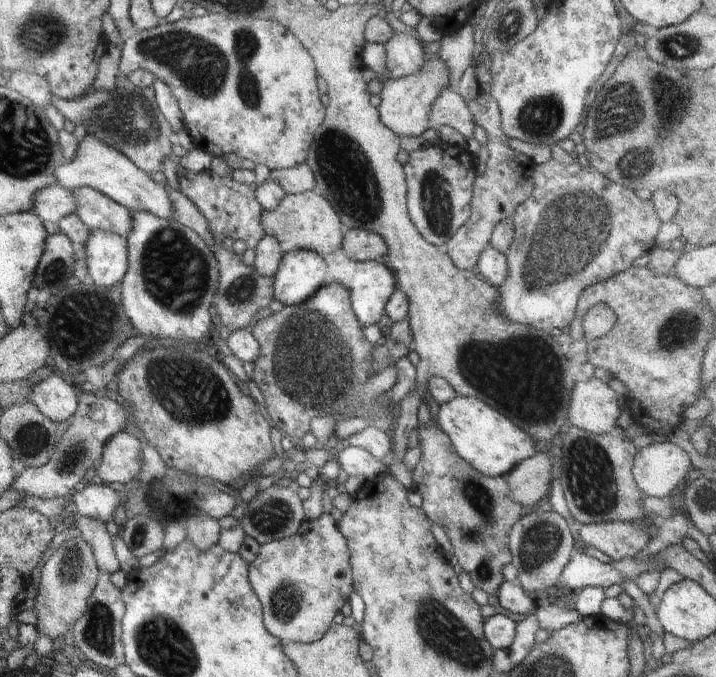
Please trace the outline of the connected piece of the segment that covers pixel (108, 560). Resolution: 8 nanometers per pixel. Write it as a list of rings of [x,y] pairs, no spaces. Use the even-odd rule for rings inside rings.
[[[79,515],[76,524],[81,530],[81,537],[92,549],[92,554],[99,572],[107,575],[114,574],[120,570],[118,558],[112,548],[112,537],[106,531],[106,524],[98,519]]]

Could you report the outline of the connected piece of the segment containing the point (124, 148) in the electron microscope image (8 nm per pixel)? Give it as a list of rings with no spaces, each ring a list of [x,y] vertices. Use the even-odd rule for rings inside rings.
[[[130,83],[124,86],[116,86],[106,91],[94,91],[82,100],[60,99],[53,96],[53,106],[77,125],[84,124],[87,126],[87,132],[97,136],[102,142],[112,145],[116,150],[125,154],[140,170],[149,175],[152,172],[161,170],[161,164],[165,159],[164,156],[172,156],[172,145],[176,141],[172,129],[168,126],[167,120],[160,112],[155,101],[153,87],[136,88]]]

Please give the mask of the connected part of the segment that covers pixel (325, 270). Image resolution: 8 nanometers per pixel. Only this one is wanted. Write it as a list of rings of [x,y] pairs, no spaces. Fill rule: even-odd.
[[[306,249],[290,251],[283,254],[274,278],[275,299],[284,305],[303,303],[330,281],[341,282],[350,291],[352,310],[362,326],[376,324],[380,320],[385,304],[396,289],[396,280],[388,266],[378,261],[353,261],[342,251],[327,255]]]

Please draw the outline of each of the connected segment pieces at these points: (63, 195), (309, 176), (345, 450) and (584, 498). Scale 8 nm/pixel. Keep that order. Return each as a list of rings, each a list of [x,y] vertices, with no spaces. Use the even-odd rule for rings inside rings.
[[[56,184],[34,193],[32,212],[42,222],[58,222],[61,218],[75,213],[73,191]]]
[[[300,163],[289,169],[274,169],[265,181],[277,182],[286,192],[303,193],[316,191],[316,181],[308,163]]]
[[[342,445],[336,447],[335,451],[342,470],[349,476],[365,476],[367,480],[372,480],[387,470],[383,463],[363,448]]]
[[[568,424],[568,432],[562,431],[558,480],[570,514],[580,526],[610,521],[642,521],[649,524],[651,538],[656,535],[656,524],[651,524],[654,514],[640,506],[640,500],[646,495],[633,477],[632,467],[638,451],[634,443],[619,431],[592,434],[572,424]]]

